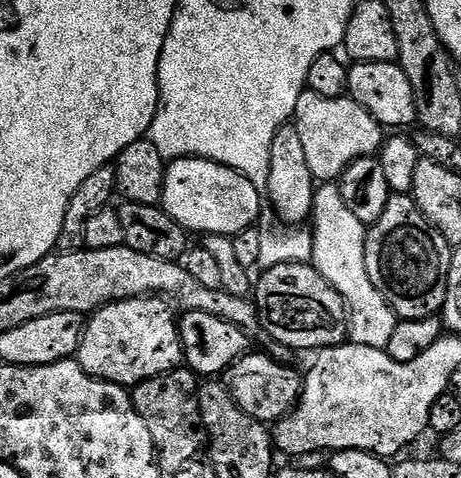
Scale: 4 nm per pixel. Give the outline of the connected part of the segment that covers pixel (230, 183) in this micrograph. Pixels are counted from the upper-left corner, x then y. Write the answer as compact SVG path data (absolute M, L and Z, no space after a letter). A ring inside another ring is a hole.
M180 157L178 161L168 162L160 206L167 215L171 215L171 219L175 219L175 223L182 225L190 234L233 237L244 229L252 229L258 224L257 220L261 217L261 199L263 203L262 190L257 188L253 178L244 177L231 167L202 157Z

